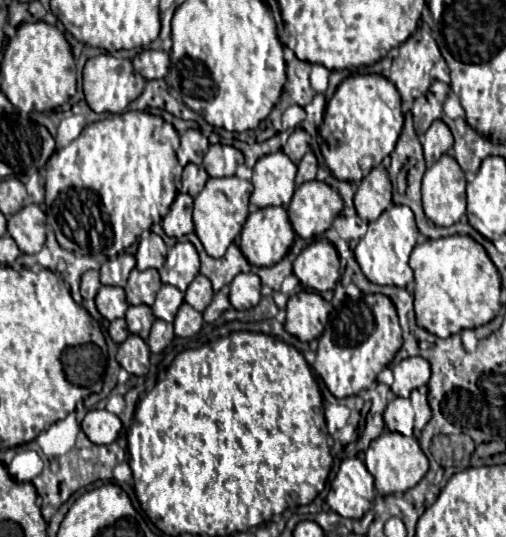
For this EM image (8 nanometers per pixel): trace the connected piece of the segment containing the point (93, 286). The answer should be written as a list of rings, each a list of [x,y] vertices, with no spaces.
[[[90,270],[90,272],[86,272],[84,274],[84,278],[82,278],[82,286],[80,286],[80,293],[84,300],[94,300],[96,298],[96,294],[98,294],[98,290],[100,290],[100,278],[98,278],[98,272],[94,272],[94,270]]]

